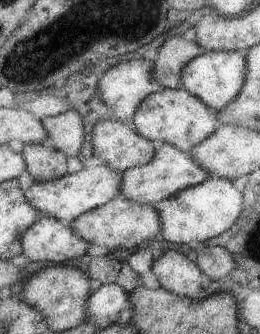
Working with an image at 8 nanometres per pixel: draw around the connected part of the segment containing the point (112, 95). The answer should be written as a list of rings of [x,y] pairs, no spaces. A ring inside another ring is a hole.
[[[124,61],[109,68],[99,80],[99,94],[112,109],[114,119],[133,120],[150,95],[165,88],[155,76],[154,62]]]

